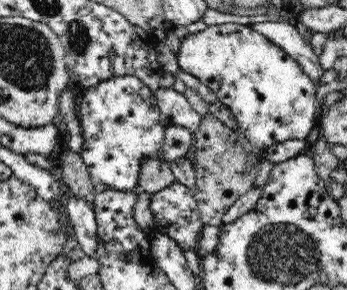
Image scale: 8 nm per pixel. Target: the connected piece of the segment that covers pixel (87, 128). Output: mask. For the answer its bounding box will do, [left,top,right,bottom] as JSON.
[79,75,166,192]

